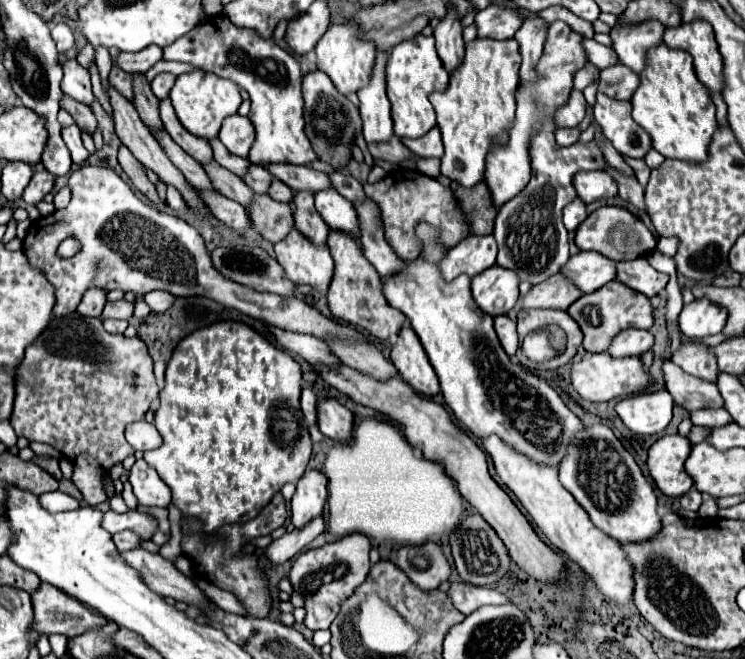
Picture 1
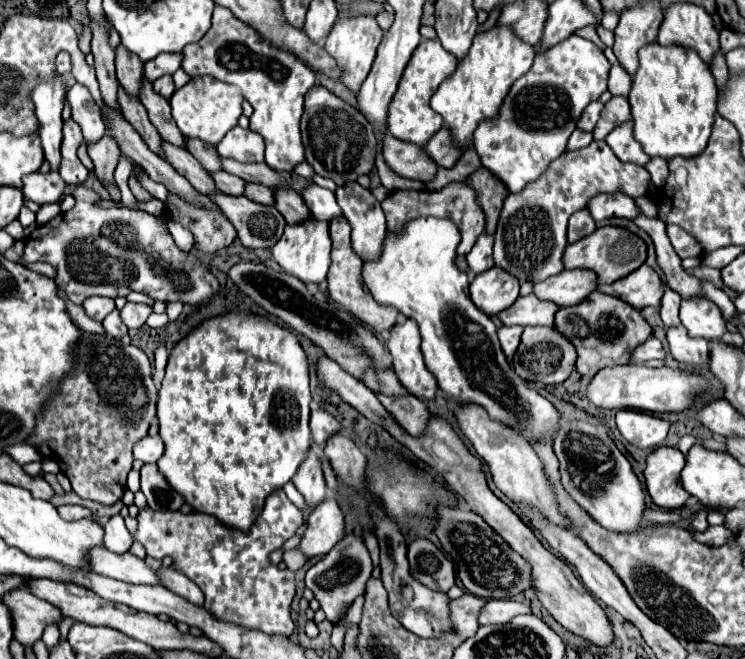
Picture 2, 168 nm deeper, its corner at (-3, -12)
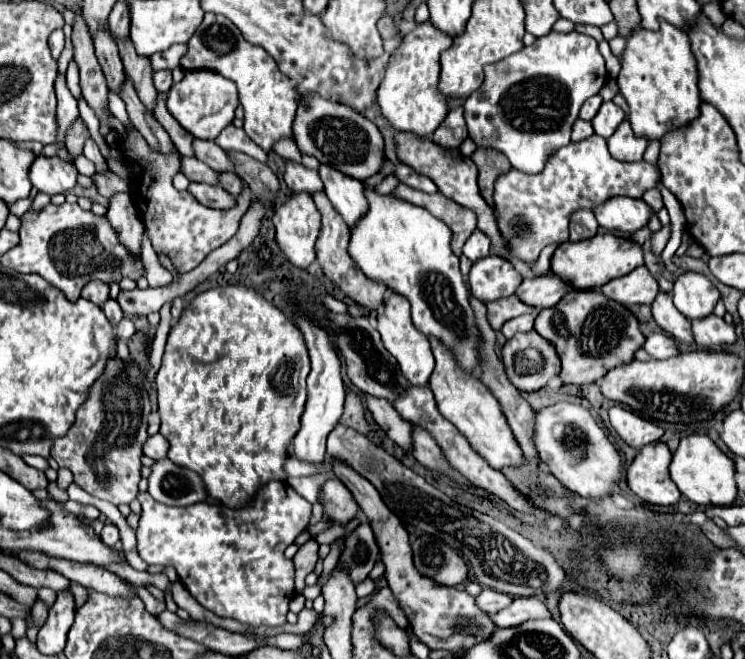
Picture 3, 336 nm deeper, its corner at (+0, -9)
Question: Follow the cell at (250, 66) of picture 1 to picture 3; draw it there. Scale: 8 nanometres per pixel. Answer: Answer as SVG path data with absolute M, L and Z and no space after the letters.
M205 13L203 23L187 43L187 53L181 59L181 67L187 71L191 69L217 71L237 85L239 101L245 109L245 133L265 153L271 153L277 141L293 137L291 125L299 105L299 93L295 85L287 83L289 79L279 71L275 59L269 57L265 49L247 43L241 31L227 17Z

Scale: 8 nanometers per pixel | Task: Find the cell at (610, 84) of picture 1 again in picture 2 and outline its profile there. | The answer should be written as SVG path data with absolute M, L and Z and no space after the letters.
M612 96L610 102L606 102L600 120L594 128L594 140L604 140L618 124L630 120L630 104L624 96Z

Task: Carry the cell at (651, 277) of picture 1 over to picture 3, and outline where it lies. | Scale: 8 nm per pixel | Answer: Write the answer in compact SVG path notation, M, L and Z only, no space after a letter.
M641 265L629 275L605 283L601 287L601 293L623 305L651 305L659 293L659 285L647 267Z

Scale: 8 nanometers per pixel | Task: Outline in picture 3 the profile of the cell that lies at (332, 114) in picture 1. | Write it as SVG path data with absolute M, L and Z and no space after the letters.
M309 93L303 99L305 101L299 103L295 123L293 123L293 137L295 137L299 151L359 181L375 175L385 159L383 137L377 125L371 123L361 113L357 113L355 109L349 109L349 105L329 101L317 93Z

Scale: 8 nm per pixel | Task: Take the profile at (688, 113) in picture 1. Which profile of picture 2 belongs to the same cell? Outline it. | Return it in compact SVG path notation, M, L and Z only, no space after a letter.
M658 42L640 48L638 58L640 66L632 76L632 88L628 94L634 138L650 156L666 160L674 156L698 156L708 144L716 114L718 88L710 66L696 50L684 46L660 46Z

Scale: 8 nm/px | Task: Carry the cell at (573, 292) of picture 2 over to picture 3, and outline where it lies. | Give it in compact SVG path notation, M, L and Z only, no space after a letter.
M549 273L533 279L523 279L515 295L521 297L521 301L527 301L527 305L545 309L557 305L565 293L567 293L567 283L559 275Z

